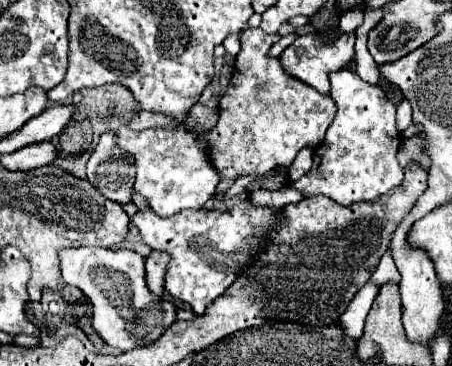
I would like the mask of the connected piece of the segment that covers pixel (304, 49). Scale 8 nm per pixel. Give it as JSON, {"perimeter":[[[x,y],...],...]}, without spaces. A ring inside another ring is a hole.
{"perimeter":[[[329,25],[319,33],[307,33],[303,37],[297,37],[281,53],[281,65],[285,67],[285,71],[297,79],[303,79],[307,85],[315,87],[323,95],[329,93],[329,73],[349,67],[353,59],[355,59],[355,33],[345,33],[339,29],[339,25]]]}

